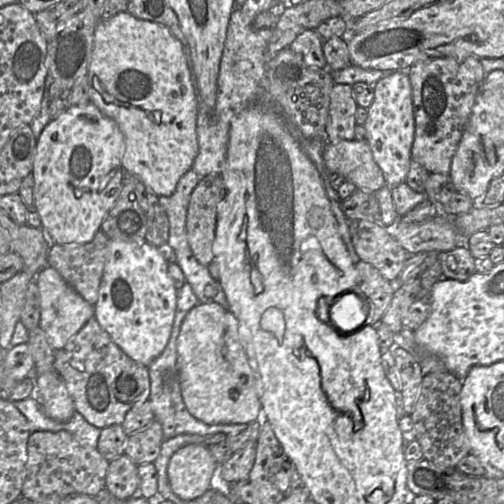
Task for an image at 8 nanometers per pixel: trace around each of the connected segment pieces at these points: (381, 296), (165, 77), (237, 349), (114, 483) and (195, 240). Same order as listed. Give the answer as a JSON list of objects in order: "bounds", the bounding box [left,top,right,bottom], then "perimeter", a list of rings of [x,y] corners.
[{"bounds":[353,260,395,326],"perimeter":[[[360,260],[355,268],[359,274],[359,286],[353,292],[367,299],[367,318],[363,325],[376,326],[388,309],[395,293],[395,283],[386,280],[371,264]]]},{"bounds":[88,12,199,196],"perimeter":[[[119,12],[106,20],[100,20],[94,34],[94,47],[88,67],[90,101],[107,117],[115,120],[125,136],[125,153],[122,158],[124,171],[138,177],[157,196],[170,196],[176,189],[179,179],[190,169],[199,151],[197,136],[198,100],[191,81],[185,50],[182,42],[177,39],[164,25],[142,20],[129,12]]]},{"bounds":[177,303,261,424],"perimeter":[[[198,303],[185,316],[177,338],[177,375],[184,404],[196,419],[209,424],[249,424],[261,415],[255,378],[238,333],[233,313],[217,303]]]},{"bounds":[105,454,139,500],"perimeter":[[[125,454],[109,462],[105,488],[117,500],[128,500],[139,493],[138,466]]]},{"bounds":[187,173,225,266],"perimeter":[[[219,173],[209,174],[193,190],[187,211],[188,243],[197,261],[208,266],[213,260],[218,204],[225,196],[225,186]]]}]

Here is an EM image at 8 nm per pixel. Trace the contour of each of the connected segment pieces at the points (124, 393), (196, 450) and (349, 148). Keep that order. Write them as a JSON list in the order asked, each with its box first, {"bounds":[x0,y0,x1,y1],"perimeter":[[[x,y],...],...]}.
[{"bounds":[54,316,150,429],"perimeter":[[[95,316],[90,318],[62,349],[55,351],[54,357],[54,369],[65,382],[74,401],[75,410],[88,423],[97,428],[102,429],[114,424],[121,425],[126,413],[133,406],[140,405],[148,400],[150,394],[148,368],[128,357],[101,327]]]},{"bounds":[167,444,217,501],"perimeter":[[[188,444],[181,447],[172,455],[167,468],[171,490],[185,501],[204,495],[211,488],[217,466],[208,446]]]},{"bounds":[323,140,386,192],"perimeter":[[[354,140],[327,142],[323,161],[329,173],[338,173],[364,192],[376,192],[386,186],[368,143]]]}]

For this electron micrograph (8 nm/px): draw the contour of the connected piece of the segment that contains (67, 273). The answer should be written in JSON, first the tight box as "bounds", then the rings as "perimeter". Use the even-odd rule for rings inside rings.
{"bounds":[48,230,110,305],"perimeter":[[[99,230],[92,241],[79,243],[54,244],[48,253],[48,266],[56,269],[63,279],[73,287],[89,304],[95,305],[104,273],[110,239]]]}

